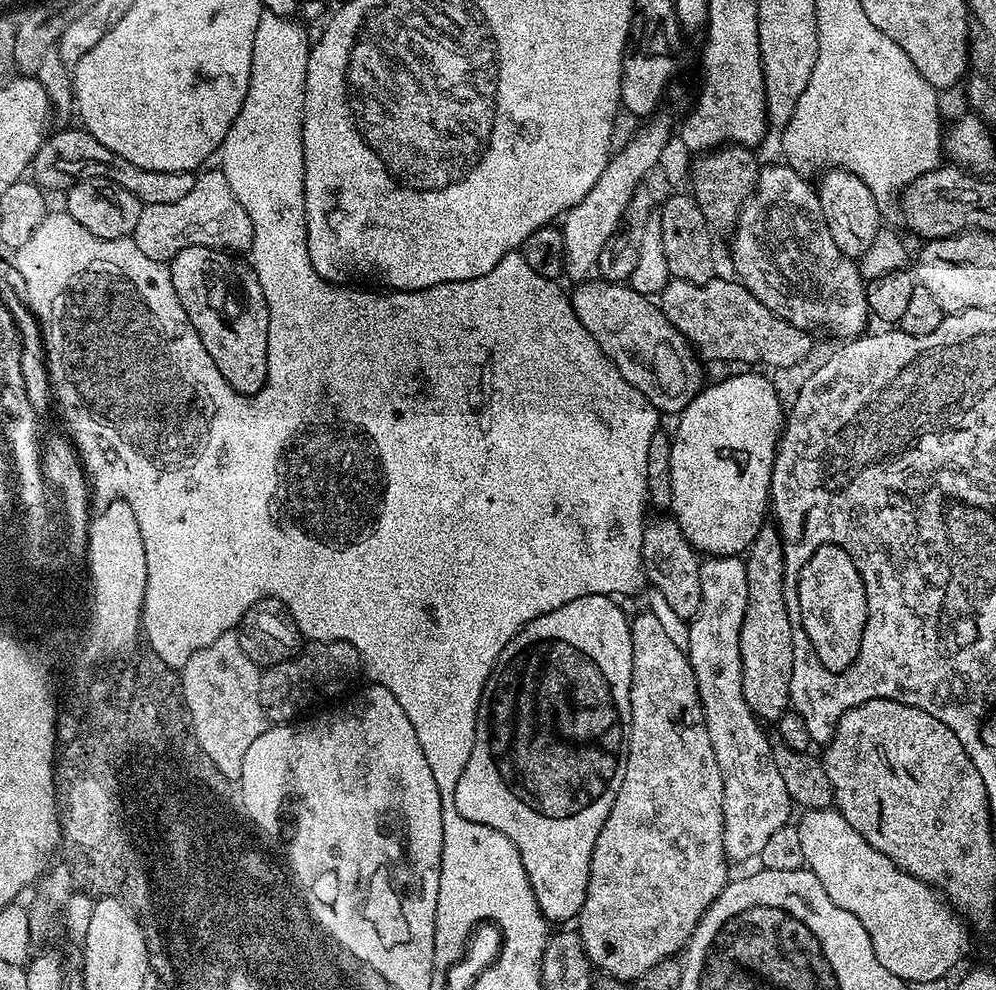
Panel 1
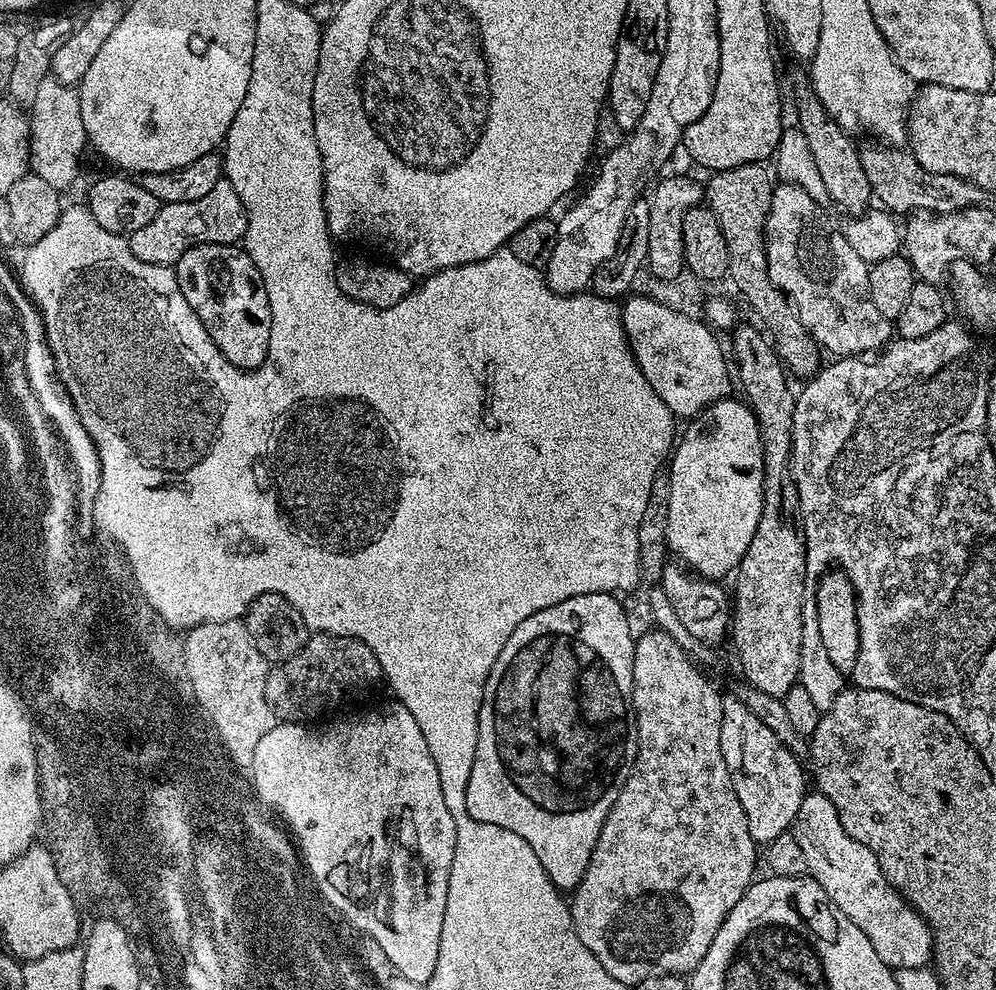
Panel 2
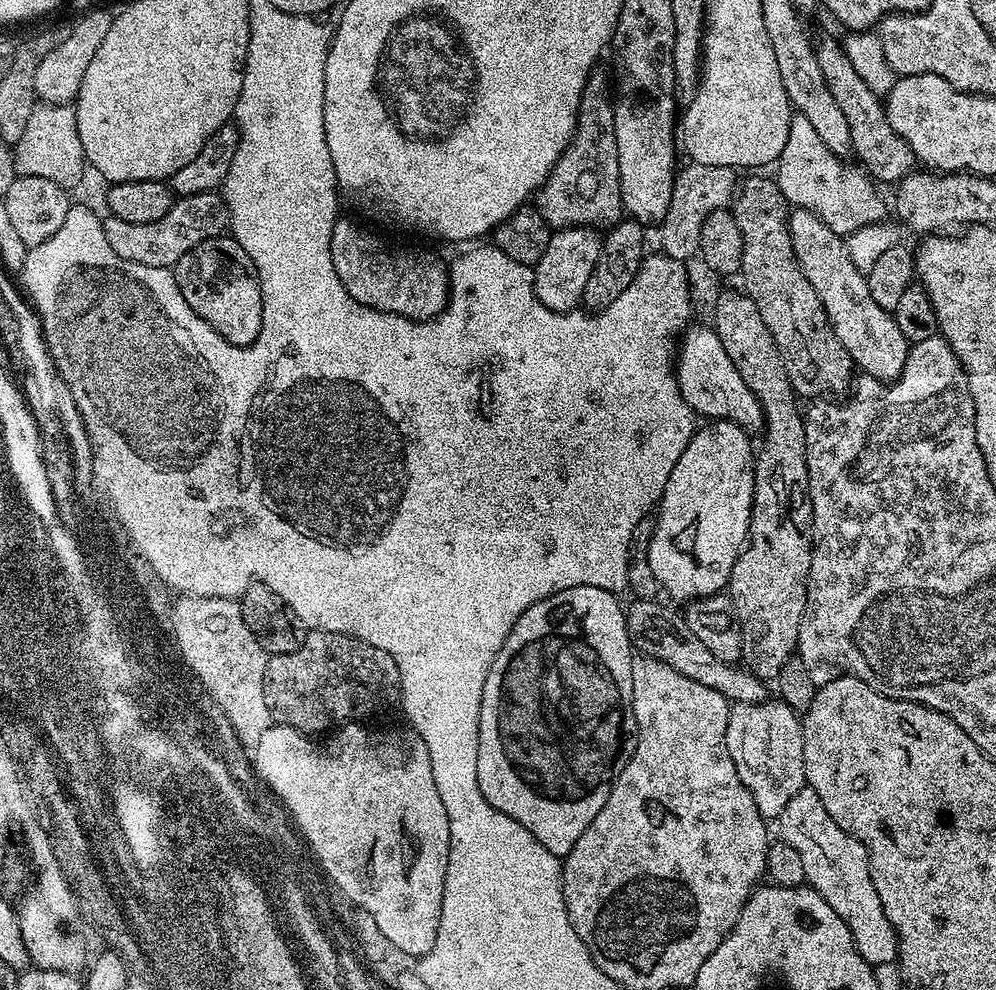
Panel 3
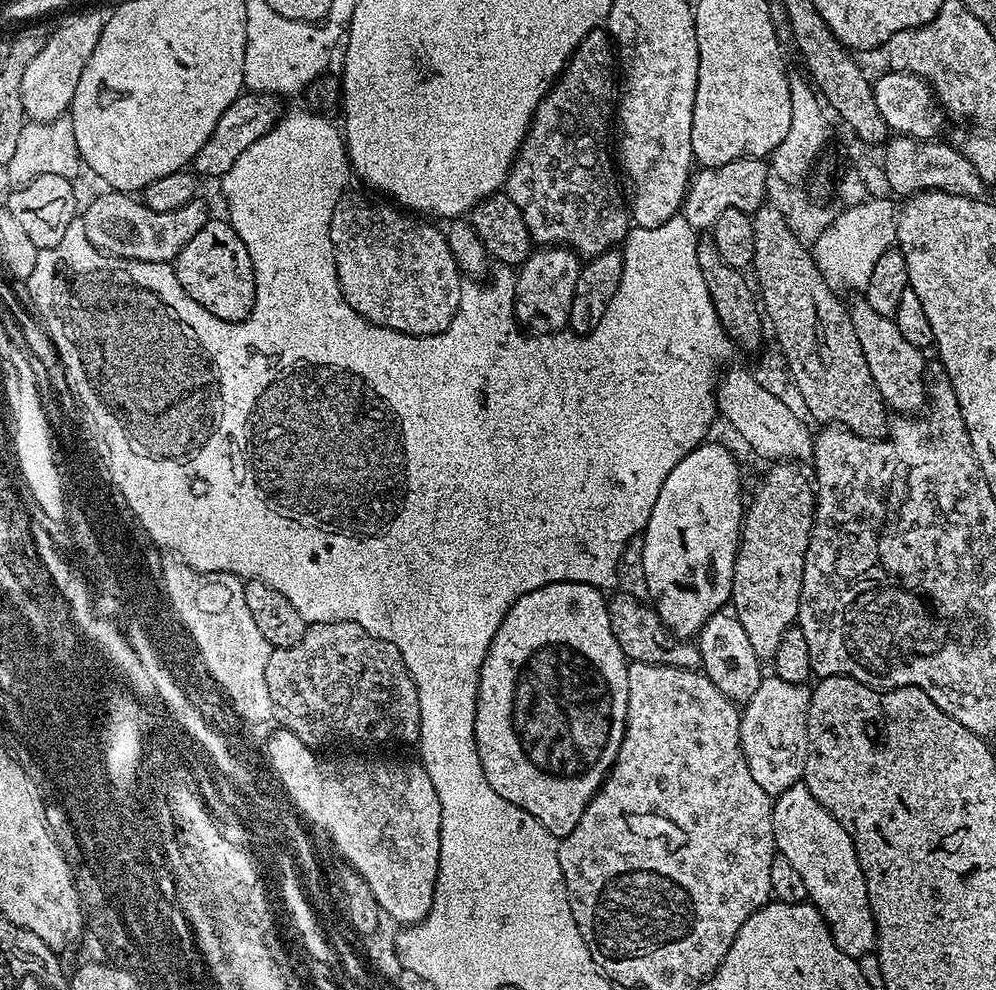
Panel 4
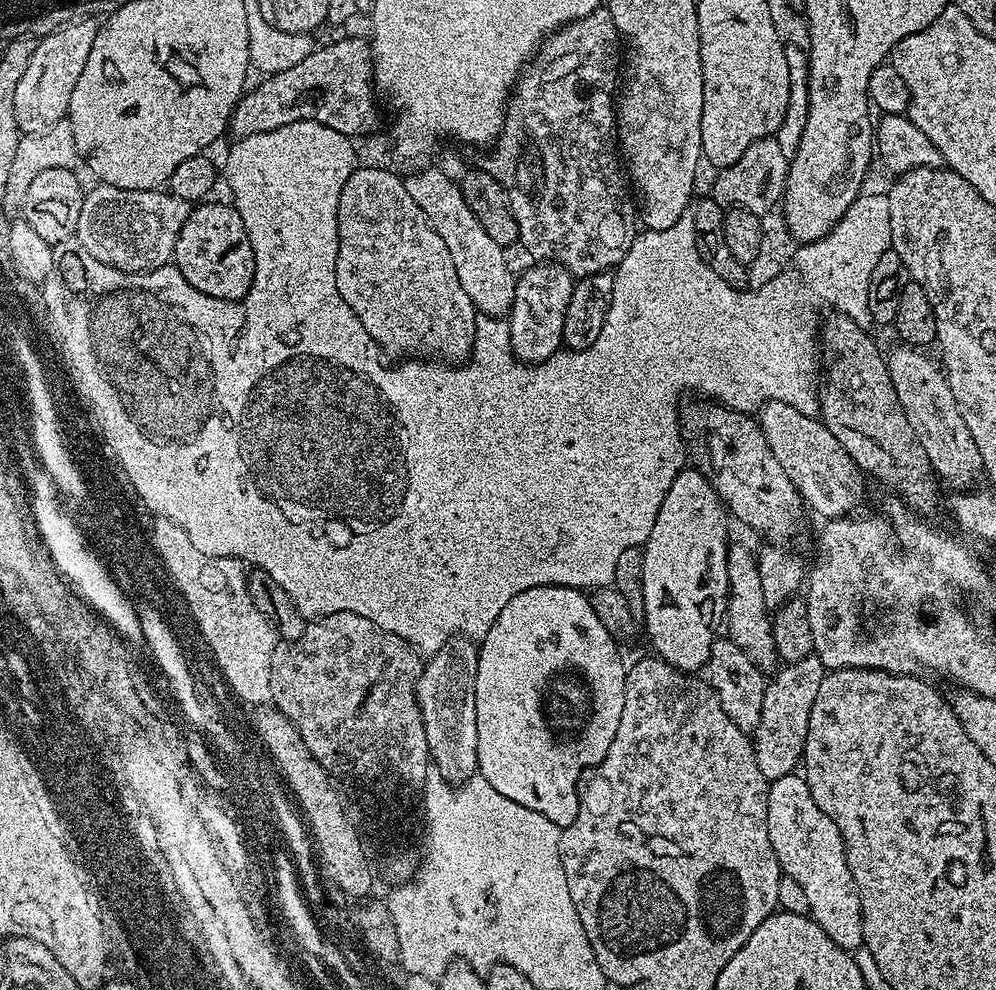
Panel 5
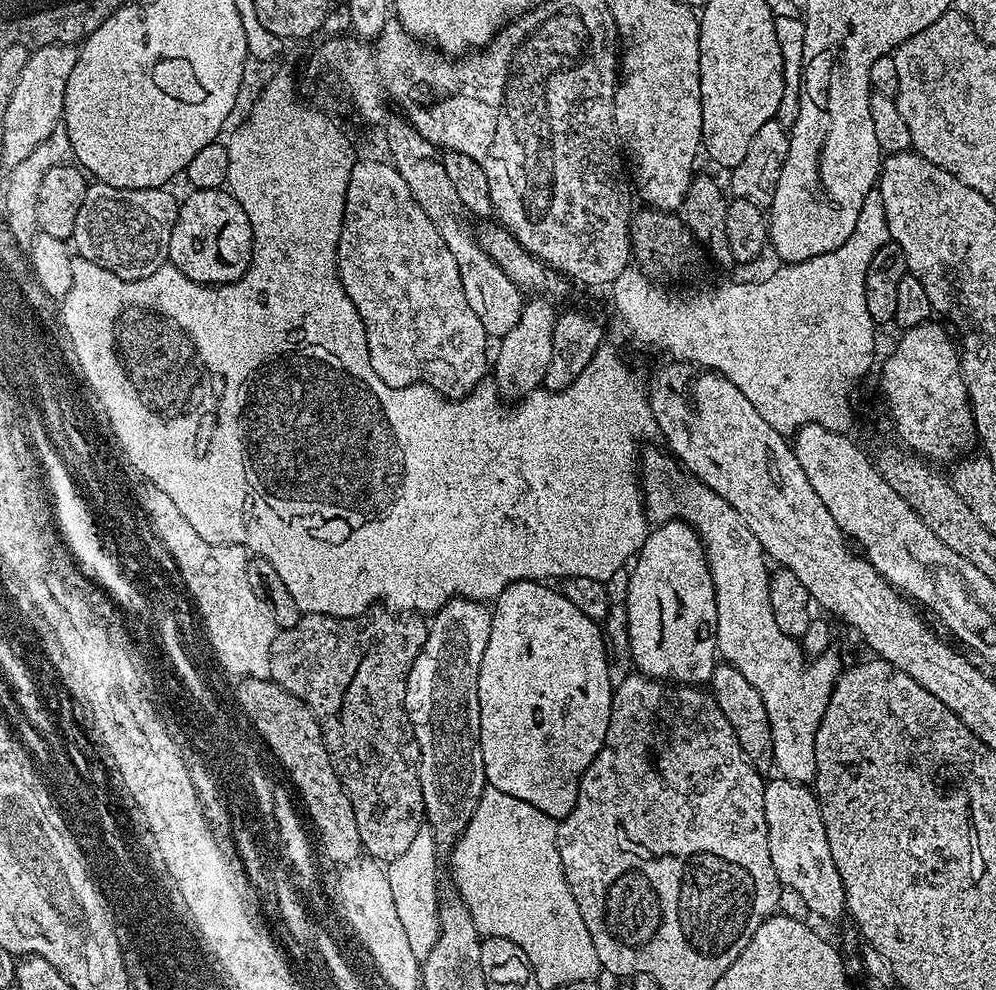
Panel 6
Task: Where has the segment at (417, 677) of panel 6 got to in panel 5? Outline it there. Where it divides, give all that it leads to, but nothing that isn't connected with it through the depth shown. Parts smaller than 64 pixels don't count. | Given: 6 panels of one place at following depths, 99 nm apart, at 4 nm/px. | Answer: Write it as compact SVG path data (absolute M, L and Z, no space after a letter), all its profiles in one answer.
M468 638L447 640L438 651L431 653L432 660L420 669L416 680L416 697L426 730L428 755L438 767L439 775L449 782L463 782L477 771L478 728L474 714L474 682L480 653Z

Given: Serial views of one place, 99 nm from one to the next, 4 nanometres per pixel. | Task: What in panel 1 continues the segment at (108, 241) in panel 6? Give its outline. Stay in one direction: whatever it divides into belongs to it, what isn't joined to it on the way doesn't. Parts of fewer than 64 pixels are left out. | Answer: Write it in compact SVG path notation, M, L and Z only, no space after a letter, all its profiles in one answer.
M208 166L197 175L194 188L186 198L165 205L144 205L142 218L138 218L138 226L132 231L130 239L136 243L138 250L142 250L142 254L146 254L146 258L161 262L171 261L172 257L186 250L186 246L206 246L219 248L229 254L244 254L252 247L252 223L250 214L242 210L242 202L234 198L234 190L230 190L230 182L226 182L224 171L218 166Z

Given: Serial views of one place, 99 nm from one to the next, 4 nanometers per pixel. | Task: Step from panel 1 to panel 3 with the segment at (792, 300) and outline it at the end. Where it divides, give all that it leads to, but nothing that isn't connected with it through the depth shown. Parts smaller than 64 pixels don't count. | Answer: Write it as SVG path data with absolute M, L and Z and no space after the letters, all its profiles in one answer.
M792 208L787 221L798 266L802 274L806 274L810 286L814 286L828 315L828 323L846 354L850 354L853 365L863 375L873 376L875 380L891 382L898 379L906 366L909 342L902 330L898 330L895 315L874 302L867 275L850 262L845 237L834 234L822 218L810 214L805 208Z

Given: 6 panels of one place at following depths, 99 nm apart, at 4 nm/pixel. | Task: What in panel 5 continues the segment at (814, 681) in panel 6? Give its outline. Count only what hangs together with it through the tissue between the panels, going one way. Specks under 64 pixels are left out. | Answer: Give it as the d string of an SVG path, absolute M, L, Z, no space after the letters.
M733 543L728 549L728 599L726 601L726 616L728 612L727 639L733 640L748 654L757 666L763 665L763 660L773 659L776 647L772 637L772 621L770 610L762 598L762 580L758 574L757 557L744 544Z

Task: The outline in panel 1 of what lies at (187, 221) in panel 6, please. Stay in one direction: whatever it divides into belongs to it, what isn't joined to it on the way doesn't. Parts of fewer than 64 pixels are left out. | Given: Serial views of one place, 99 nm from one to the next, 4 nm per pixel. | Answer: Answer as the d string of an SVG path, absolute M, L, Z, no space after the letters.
M186 246L186 250L172 257L170 267L178 302L182 302L182 310L186 310L194 330L198 330L206 354L214 358L214 366L218 366L222 378L226 378L236 392L252 396L262 391L268 380L268 307L256 273L240 260L243 259L219 248Z

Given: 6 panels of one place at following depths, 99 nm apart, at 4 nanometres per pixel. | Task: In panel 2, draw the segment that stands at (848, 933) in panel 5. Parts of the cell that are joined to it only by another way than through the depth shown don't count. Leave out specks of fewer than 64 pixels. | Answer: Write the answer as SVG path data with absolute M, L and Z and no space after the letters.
M815 790L809 791L802 798L802 806L798 806L798 814L794 818L790 829L794 838L798 838L798 847L802 850L802 855L806 857L807 875L826 890L829 899L858 926L866 938L874 946L874 951L882 962L886 962L889 968L895 970L898 968L922 968L932 959L932 934L928 931L928 924L910 907L905 900L900 897L900 892L882 874L874 854L862 846L862 842L854 842L842 830L842 822L838 822L838 810L834 810L834 802L826 798L821 792Z

